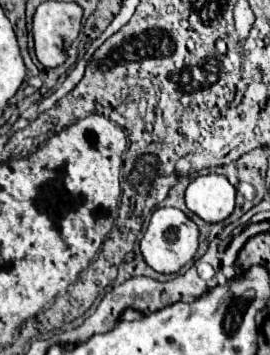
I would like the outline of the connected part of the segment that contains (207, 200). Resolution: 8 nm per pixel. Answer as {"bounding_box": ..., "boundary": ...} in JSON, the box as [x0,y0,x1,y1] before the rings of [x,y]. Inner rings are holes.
{"bounding_box":[186,173,236,223],"boundary":[[[220,173],[198,175],[186,189],[186,205],[208,223],[224,221],[234,211],[236,189]]]}

